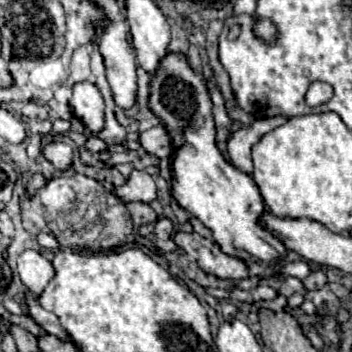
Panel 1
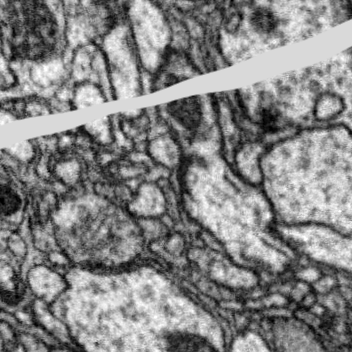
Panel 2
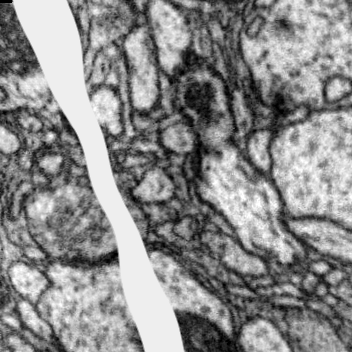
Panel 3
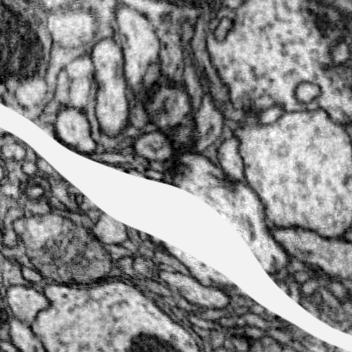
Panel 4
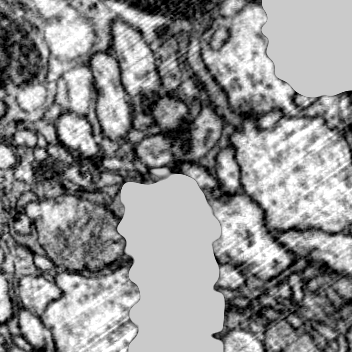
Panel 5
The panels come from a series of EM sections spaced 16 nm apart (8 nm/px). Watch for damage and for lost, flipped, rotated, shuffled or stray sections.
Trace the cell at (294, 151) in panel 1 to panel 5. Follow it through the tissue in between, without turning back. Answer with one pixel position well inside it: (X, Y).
(302, 173)

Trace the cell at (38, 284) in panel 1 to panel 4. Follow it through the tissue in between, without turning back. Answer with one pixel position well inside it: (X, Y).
(24, 301)

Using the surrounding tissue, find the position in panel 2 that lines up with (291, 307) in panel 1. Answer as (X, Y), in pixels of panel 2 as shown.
(302, 312)

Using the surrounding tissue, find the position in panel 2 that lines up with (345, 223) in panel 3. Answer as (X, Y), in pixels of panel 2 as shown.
(342, 228)

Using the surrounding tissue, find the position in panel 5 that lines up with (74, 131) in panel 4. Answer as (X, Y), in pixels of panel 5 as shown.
(76, 133)

